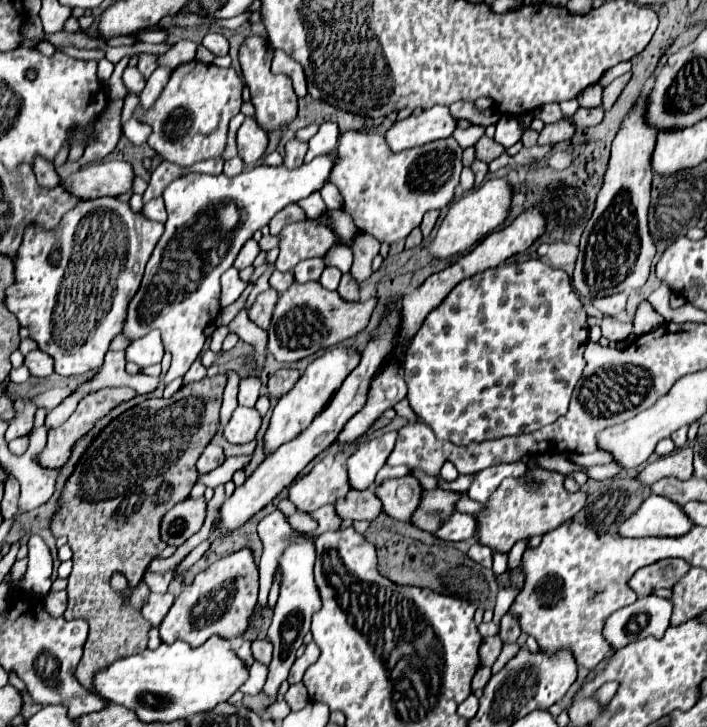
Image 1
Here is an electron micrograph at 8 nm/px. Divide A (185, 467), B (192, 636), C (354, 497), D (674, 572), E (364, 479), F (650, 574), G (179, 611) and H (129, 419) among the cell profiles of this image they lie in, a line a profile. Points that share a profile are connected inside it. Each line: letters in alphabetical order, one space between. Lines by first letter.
A H
B G
C
D F
E

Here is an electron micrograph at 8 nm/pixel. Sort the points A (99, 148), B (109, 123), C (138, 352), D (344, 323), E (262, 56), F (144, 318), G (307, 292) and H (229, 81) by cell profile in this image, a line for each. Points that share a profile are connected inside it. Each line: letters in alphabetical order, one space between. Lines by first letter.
A B
C
D G
E
F
H

